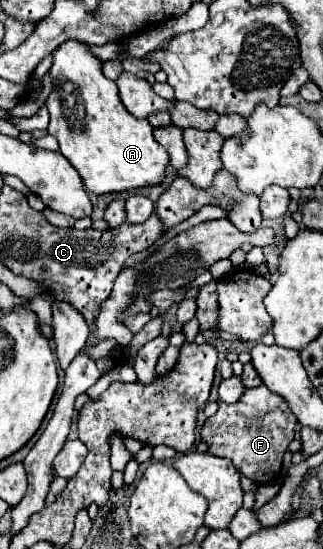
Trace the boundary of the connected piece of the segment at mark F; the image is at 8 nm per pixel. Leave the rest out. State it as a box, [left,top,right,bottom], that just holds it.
[201,385,297,485]

